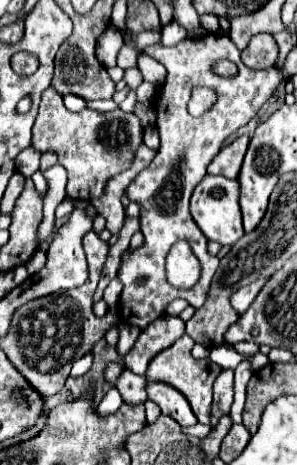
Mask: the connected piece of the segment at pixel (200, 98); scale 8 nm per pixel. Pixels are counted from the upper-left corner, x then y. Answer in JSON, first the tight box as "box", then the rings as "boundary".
{"box":[189,88,217,116],"boundary":[[[195,88],[193,90],[193,100],[189,102],[189,112],[191,116],[201,116],[205,114],[217,100],[217,92],[211,88]]]}

